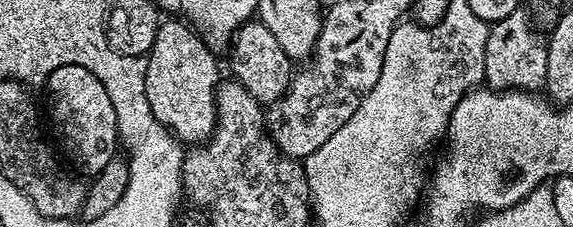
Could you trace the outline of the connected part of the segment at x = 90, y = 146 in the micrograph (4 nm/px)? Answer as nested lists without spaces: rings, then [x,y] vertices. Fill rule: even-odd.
[[[59,66],[45,81],[43,91],[49,95],[49,116],[65,139],[65,152],[73,159],[74,166],[88,174],[103,170],[119,152],[115,106],[111,106],[103,82],[83,66]]]

